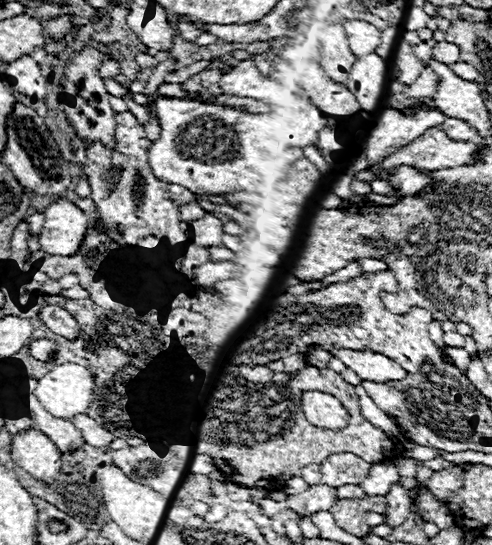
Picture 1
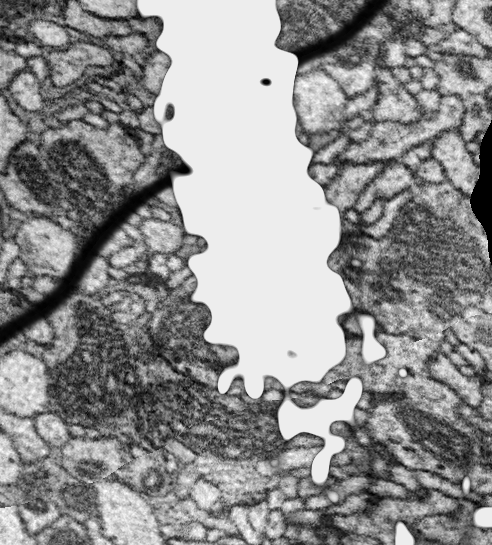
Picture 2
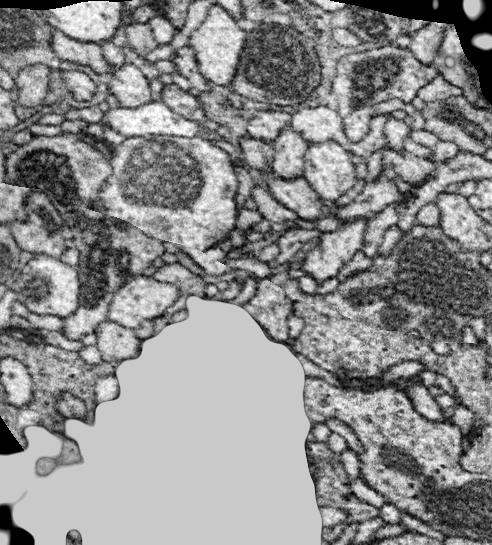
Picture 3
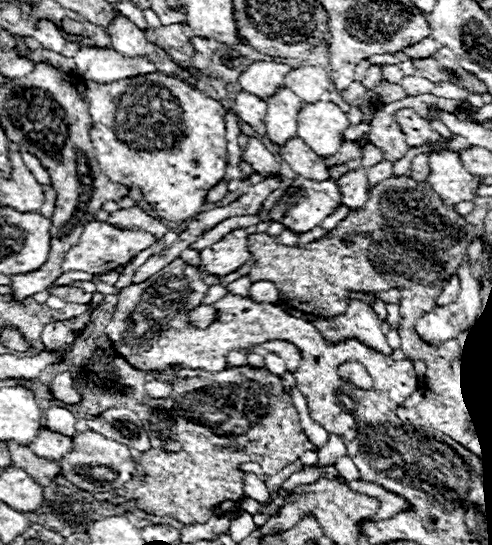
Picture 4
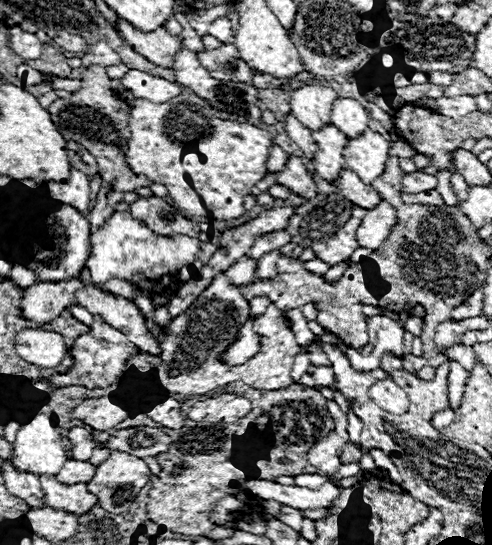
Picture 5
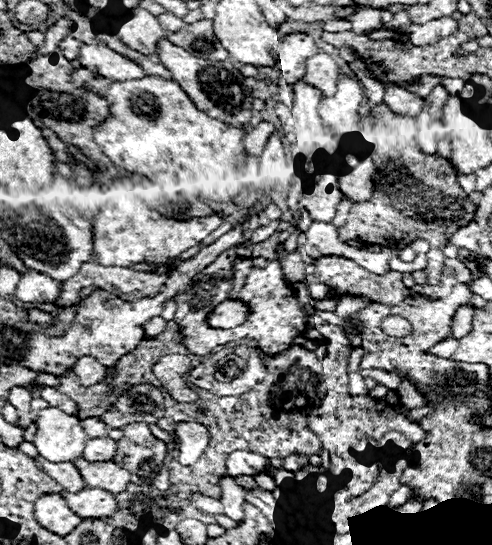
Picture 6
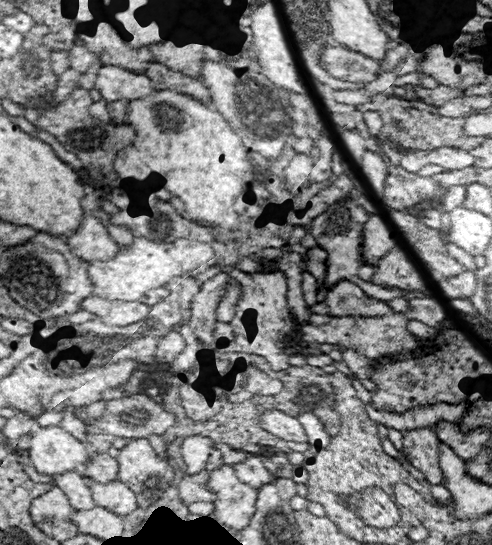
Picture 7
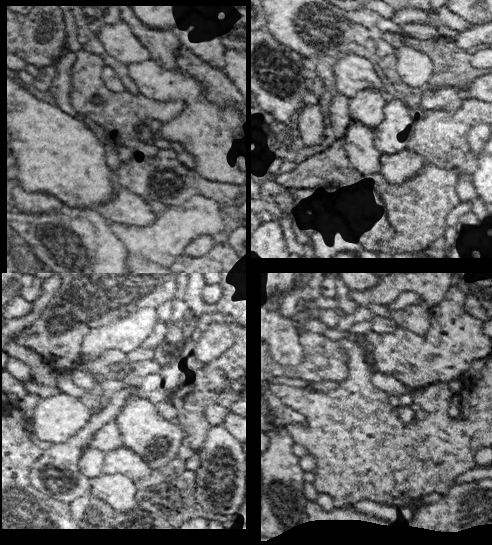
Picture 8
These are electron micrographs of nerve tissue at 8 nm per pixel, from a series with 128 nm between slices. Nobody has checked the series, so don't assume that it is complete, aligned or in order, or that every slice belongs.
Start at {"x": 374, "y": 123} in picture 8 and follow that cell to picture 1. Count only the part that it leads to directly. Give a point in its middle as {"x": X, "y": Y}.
{"x": 364, "y": 39}

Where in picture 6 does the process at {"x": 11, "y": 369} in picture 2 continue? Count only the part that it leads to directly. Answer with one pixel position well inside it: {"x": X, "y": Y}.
{"x": 61, "y": 438}

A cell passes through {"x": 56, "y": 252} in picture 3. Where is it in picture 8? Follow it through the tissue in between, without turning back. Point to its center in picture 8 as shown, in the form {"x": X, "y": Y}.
{"x": 130, "y": 209}

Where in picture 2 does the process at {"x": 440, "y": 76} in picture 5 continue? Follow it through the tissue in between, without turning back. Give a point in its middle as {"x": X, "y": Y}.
{"x": 461, "y": 43}

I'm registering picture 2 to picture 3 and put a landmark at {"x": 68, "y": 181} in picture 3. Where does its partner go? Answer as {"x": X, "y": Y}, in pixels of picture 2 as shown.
{"x": 98, "y": 164}

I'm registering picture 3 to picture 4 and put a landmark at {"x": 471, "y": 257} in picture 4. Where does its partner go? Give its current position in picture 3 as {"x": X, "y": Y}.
{"x": 484, "y": 308}

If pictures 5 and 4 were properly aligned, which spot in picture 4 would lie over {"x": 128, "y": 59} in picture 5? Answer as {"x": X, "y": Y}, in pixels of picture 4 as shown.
{"x": 75, "y": 31}

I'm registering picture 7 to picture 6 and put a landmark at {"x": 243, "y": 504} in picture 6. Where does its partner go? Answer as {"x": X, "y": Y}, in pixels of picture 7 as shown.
{"x": 253, "y": 501}

